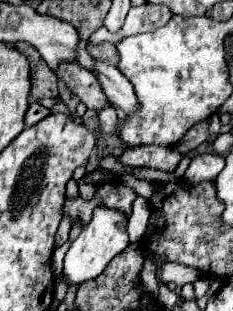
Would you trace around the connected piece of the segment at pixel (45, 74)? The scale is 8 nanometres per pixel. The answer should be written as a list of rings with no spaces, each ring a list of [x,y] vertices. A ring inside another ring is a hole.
[[[18,42],[16,48],[26,54],[28,62],[30,62],[30,80],[32,80],[32,98],[34,100],[44,100],[44,98],[56,98],[58,96],[58,76],[54,76],[54,72],[48,68],[48,64],[42,60],[42,56],[36,52],[36,48],[32,44],[26,42]]]

